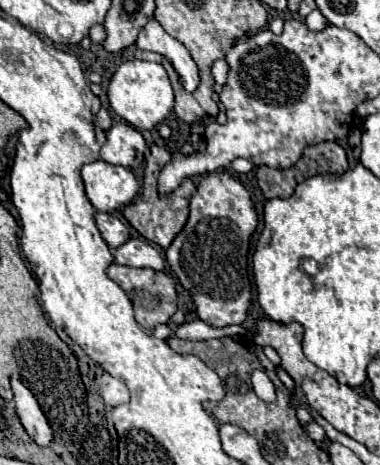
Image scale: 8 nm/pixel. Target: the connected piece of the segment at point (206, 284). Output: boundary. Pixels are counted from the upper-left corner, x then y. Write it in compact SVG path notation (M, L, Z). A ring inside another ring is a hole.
M228 172L204 174L190 198L190 216L184 230L166 250L166 260L180 284L190 292L200 320L214 328L242 324L250 306L248 244L258 226L258 214L248 190Z

